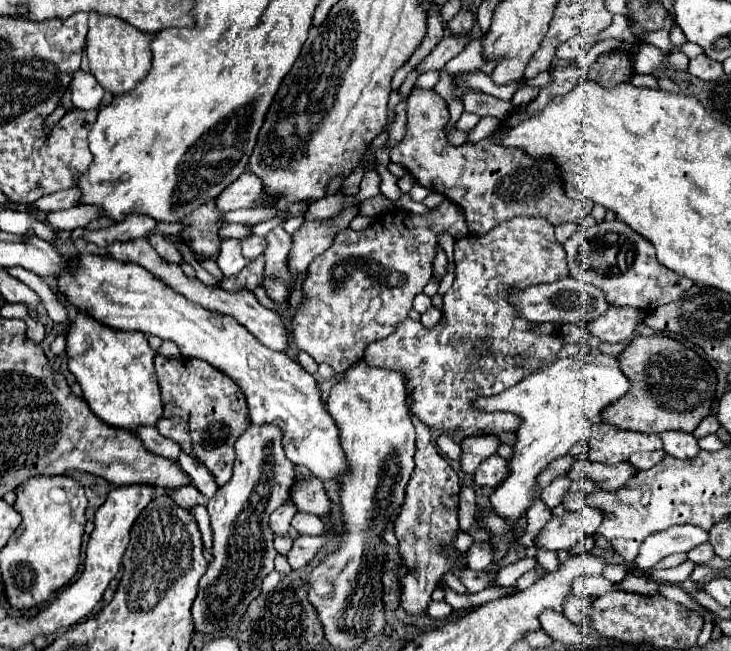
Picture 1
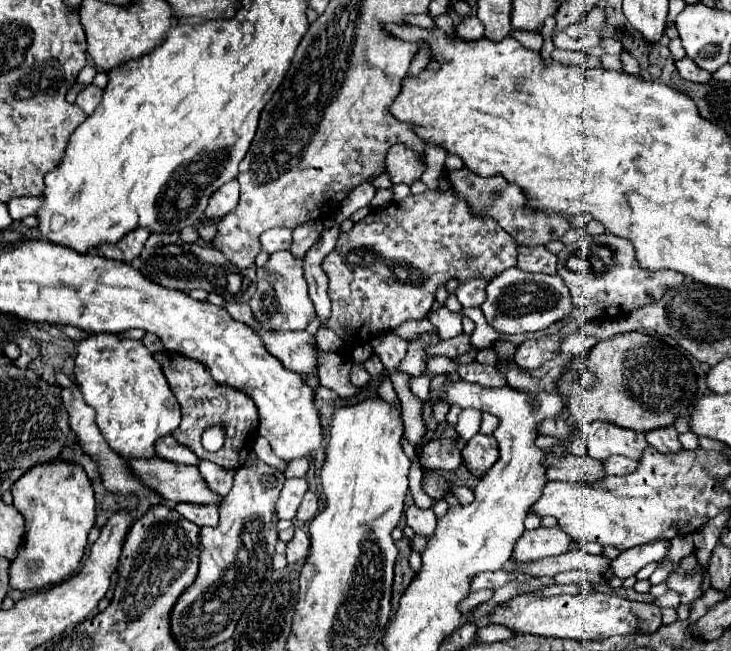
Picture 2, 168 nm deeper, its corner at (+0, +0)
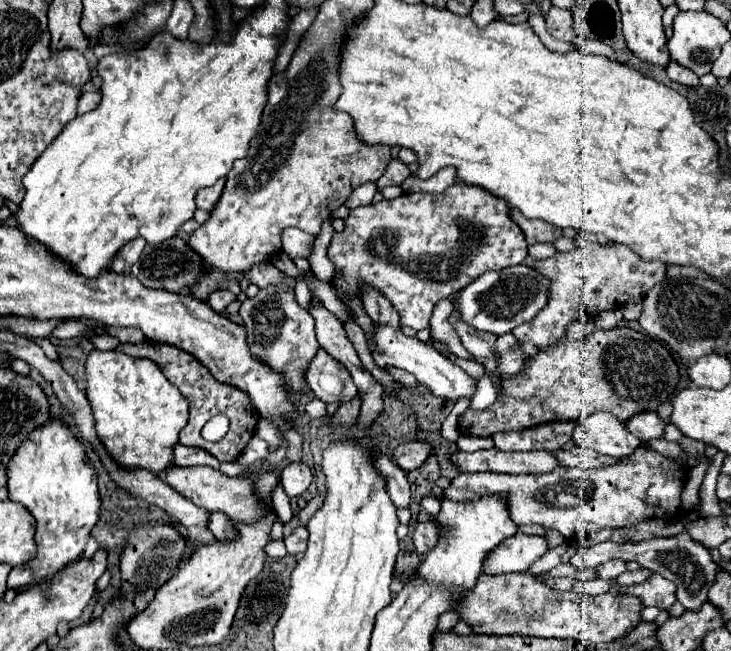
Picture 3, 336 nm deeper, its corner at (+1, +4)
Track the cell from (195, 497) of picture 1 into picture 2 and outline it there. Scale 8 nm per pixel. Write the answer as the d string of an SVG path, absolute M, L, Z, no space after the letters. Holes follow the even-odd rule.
M180 502L174 506L184 518L188 518L190 522L194 522L198 528L204 526L216 526L218 524L218 508L214 504L210 506L200 506L200 504L186 504Z

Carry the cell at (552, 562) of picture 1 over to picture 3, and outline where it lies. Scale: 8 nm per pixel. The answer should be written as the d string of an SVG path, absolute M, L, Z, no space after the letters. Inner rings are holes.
M561 564L561 566L557 566L557 568L553 568L551 572L549 572L549 576L571 576L573 580L577 580L577 568L573 566L573 564Z

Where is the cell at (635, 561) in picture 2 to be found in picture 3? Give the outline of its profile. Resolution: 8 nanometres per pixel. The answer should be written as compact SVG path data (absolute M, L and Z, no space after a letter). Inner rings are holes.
M621 558L609 560L609 562L601 564L601 566L597 566L597 574L599 574L599 578L603 578L603 580L615 580L621 572L627 570L625 564L627 564L627 562L621 560Z

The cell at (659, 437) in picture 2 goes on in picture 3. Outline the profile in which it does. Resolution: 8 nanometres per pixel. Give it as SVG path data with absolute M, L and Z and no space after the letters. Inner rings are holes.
M643 412L633 416L629 422L625 422L629 432L635 434L643 444L647 444L649 440L655 438L663 438L663 430L665 430L665 422L657 416L657 412Z

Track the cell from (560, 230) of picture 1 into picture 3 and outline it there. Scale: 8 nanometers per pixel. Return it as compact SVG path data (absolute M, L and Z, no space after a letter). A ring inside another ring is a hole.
M533 244L529 246L529 256L533 260L545 260L545 258L551 258L555 256L555 246L553 244Z

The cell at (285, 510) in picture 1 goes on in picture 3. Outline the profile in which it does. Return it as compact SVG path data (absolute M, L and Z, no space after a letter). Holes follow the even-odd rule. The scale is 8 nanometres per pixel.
M303 462L289 464L281 470L281 486L289 498L301 496L309 488L311 480L313 480L313 474L311 474L309 466Z

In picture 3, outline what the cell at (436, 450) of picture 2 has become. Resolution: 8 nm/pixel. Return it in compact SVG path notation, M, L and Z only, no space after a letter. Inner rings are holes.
M403 442L399 444L399 448L395 450L395 462L405 470L411 472L415 468L419 468L421 464L425 464L425 460L433 454L433 444L431 442Z

